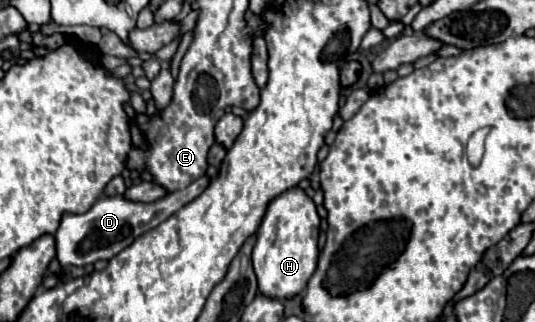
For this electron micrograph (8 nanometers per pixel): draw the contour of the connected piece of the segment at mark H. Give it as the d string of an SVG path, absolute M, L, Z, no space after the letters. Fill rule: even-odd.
M290 188L270 202L256 232L256 244L252 250L258 288L264 296L292 298L302 292L318 262L318 230L320 216L316 204L302 188Z

